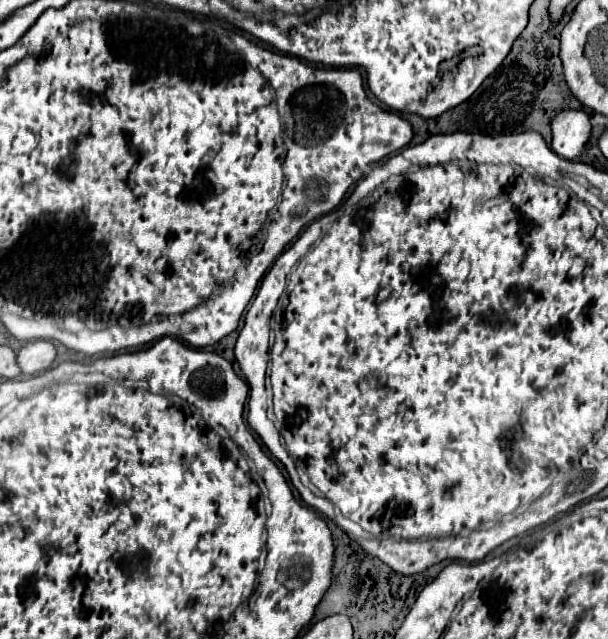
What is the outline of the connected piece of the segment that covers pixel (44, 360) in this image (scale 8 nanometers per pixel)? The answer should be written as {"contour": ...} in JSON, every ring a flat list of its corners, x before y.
{"contour":[[46,340,28,342,16,354,16,362,18,362,22,374,26,374,26,376,48,370,52,366,54,358,56,358,56,348]]}

